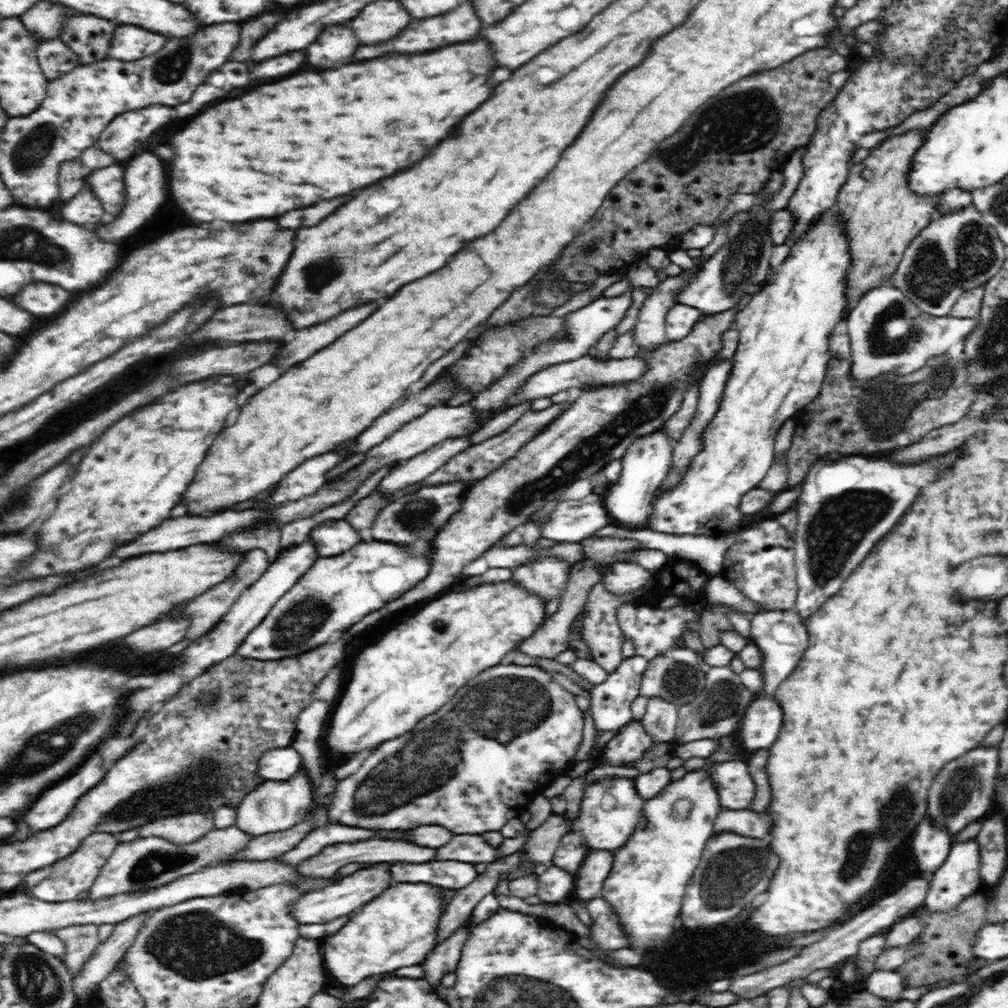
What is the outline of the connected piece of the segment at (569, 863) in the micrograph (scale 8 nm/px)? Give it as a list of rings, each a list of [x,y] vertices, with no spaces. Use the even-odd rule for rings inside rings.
[[[572,830],[559,840],[551,864],[562,867],[568,873],[576,874],[588,852],[582,833]]]

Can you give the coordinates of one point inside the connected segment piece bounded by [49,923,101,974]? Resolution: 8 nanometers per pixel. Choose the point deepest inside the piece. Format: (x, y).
(80, 941)

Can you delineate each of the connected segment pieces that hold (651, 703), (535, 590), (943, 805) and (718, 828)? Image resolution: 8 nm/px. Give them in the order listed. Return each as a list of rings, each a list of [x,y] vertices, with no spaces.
[[[660,697],[649,698],[646,715],[641,722],[648,734],[656,737],[656,741],[669,741],[675,733],[679,708],[676,703]]]
[[[541,558],[514,567],[511,581],[547,603],[564,594],[571,573],[570,566],[563,559]]]
[[[978,746],[963,754],[960,758],[948,762],[937,774],[936,778],[930,785],[930,791],[927,796],[927,814],[929,818],[933,818],[939,826],[943,826],[948,831],[948,834],[956,836],[958,830],[968,826],[971,822],[980,819],[988,810],[990,804],[993,805],[995,796],[995,788],[998,782],[998,765],[999,765],[999,752],[996,747],[983,747]]]
[[[722,810],[714,821],[713,834],[731,832],[748,838],[766,836],[766,814],[754,814],[752,810]]]

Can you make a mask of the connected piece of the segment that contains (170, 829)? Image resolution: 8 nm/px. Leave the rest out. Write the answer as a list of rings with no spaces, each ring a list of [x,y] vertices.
[[[194,810],[194,812],[176,814],[166,818],[158,818],[158,821],[148,822],[139,827],[140,838],[158,836],[171,844],[190,845],[197,842],[204,834],[209,834],[215,828],[213,813],[209,810]]]

